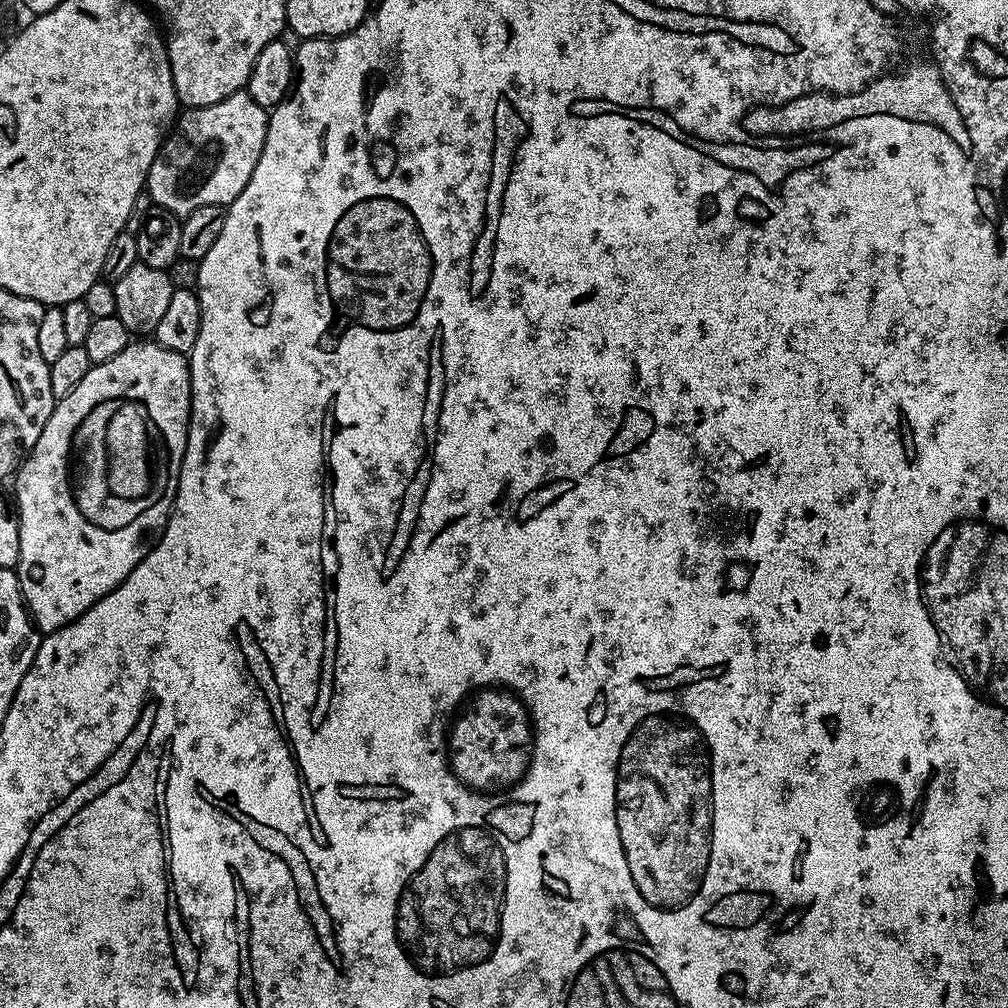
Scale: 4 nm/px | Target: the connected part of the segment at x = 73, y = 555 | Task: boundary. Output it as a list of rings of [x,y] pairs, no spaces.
[[[130,342],[122,354],[114,354],[110,362],[94,364],[86,378],[70,390],[70,394],[59,397],[56,409],[50,414],[50,422],[42,430],[42,438],[32,447],[15,473],[16,492],[14,503],[20,518],[20,562],[14,571],[20,577],[20,595],[39,631],[47,634],[65,628],[90,606],[99,602],[100,597],[113,592],[152,551],[168,524],[168,517],[176,502],[176,487],[180,481],[182,458],[186,454],[188,441],[188,416],[192,413],[192,375],[188,373],[188,360],[185,353],[163,348],[161,344],[136,344]]]

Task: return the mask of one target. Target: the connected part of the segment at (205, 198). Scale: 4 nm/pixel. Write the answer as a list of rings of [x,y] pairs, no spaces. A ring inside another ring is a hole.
[[[244,90],[230,94],[222,102],[181,111],[150,166],[146,191],[152,196],[153,205],[183,218],[188,215],[190,204],[192,208],[207,204],[232,204],[234,198],[246,190],[246,182],[250,182],[254,166],[258,166],[258,158],[262,158],[269,115],[269,109],[258,106],[258,102],[254,102],[254,98],[250,98]],[[188,184],[196,184],[192,188],[192,201],[189,204]]]

